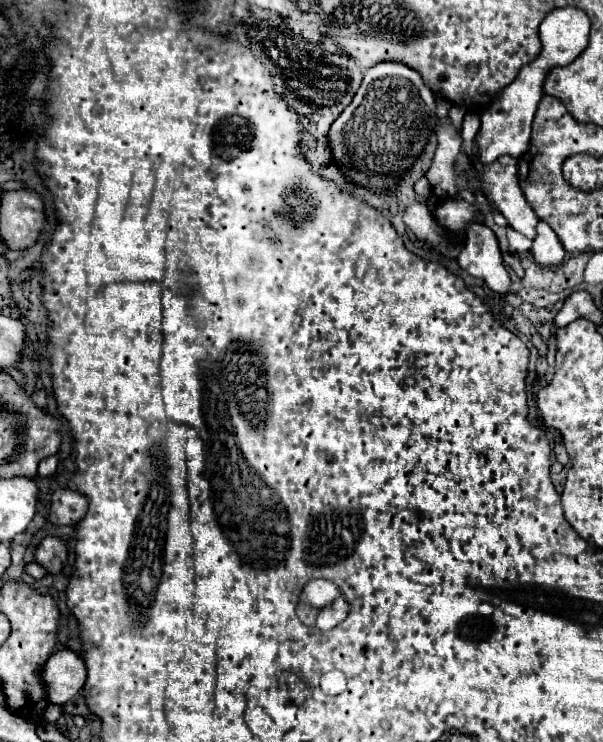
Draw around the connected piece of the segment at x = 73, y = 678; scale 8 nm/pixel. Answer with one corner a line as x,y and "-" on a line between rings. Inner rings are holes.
58,650
50,656
44,670
48,682
48,698
52,704
66,704
74,698
86,680
86,664
72,650

